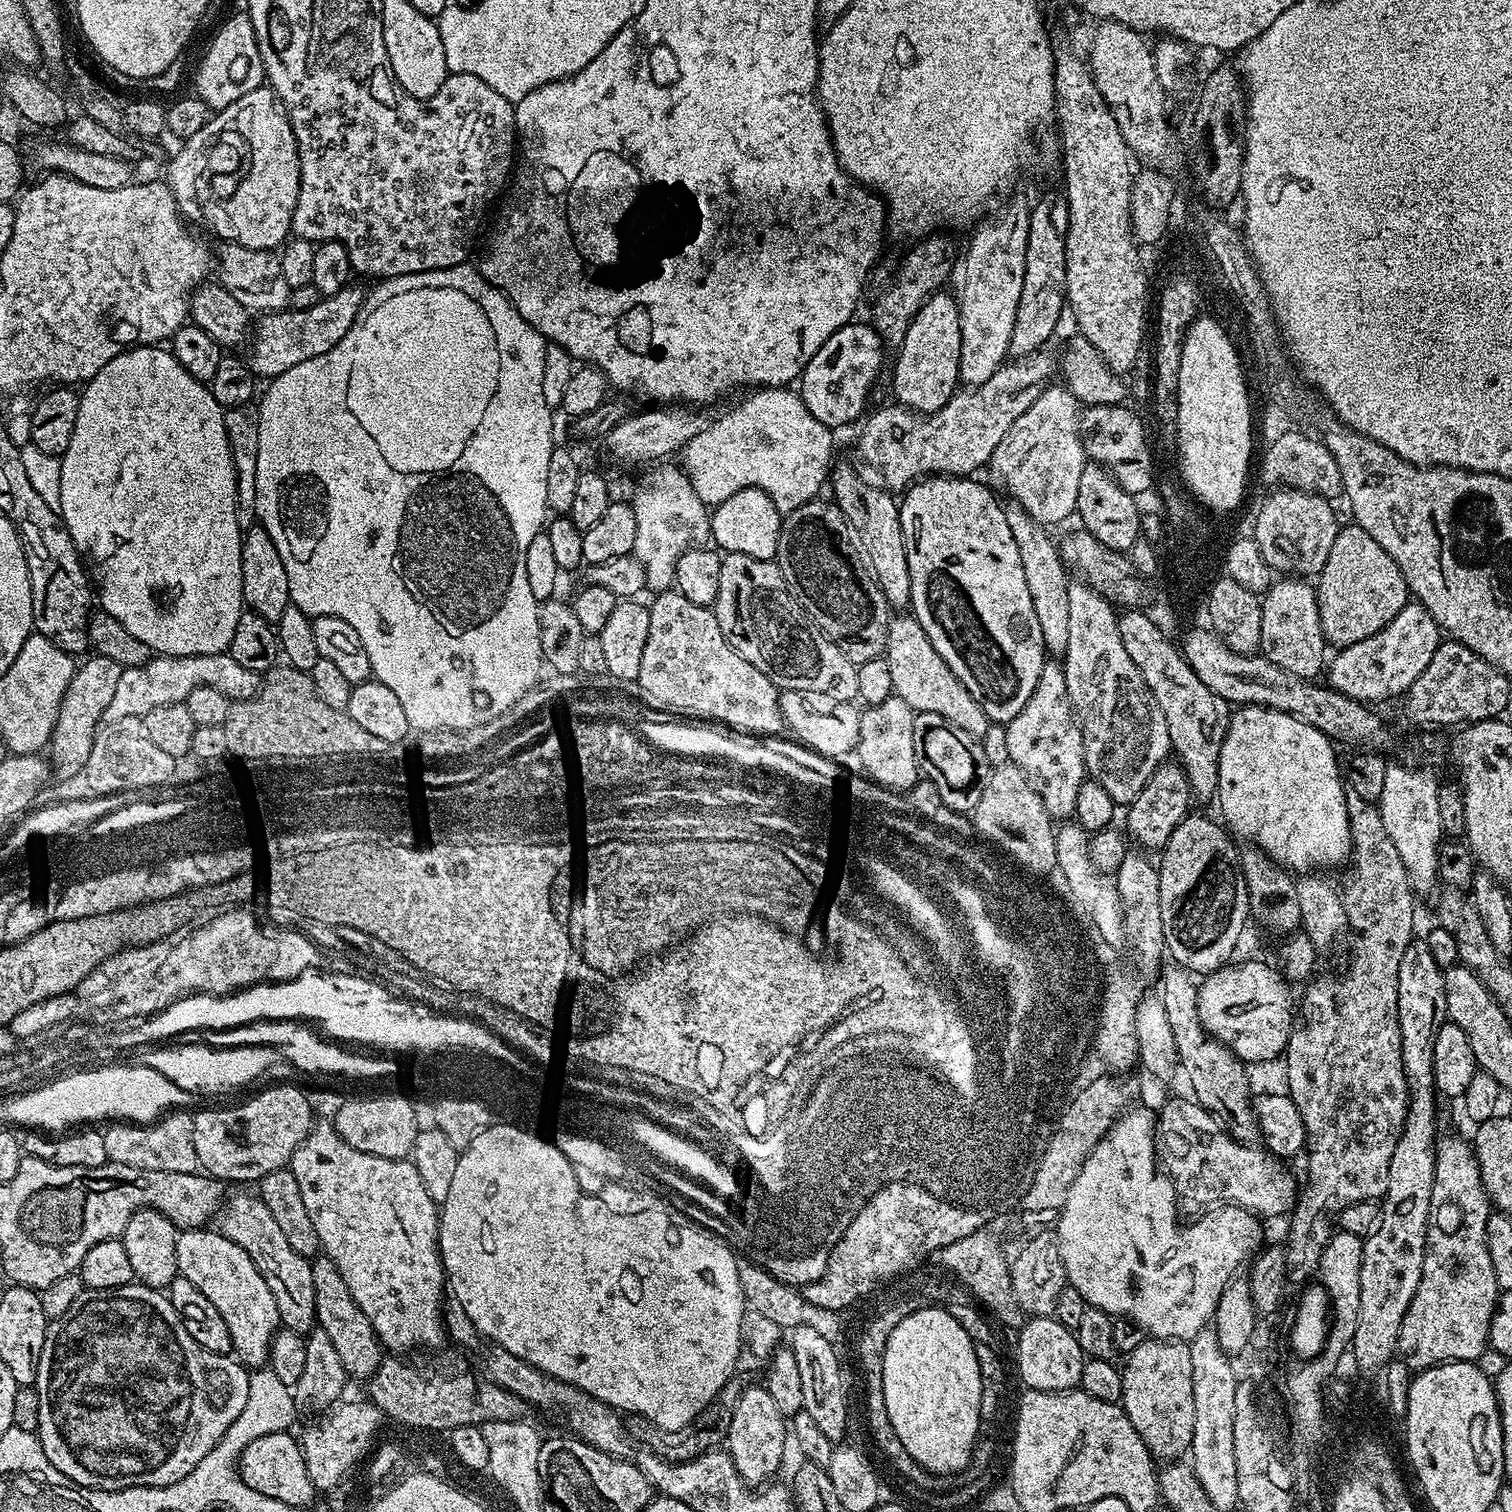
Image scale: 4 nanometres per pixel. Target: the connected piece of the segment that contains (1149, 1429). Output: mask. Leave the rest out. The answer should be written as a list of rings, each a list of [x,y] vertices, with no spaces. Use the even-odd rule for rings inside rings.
[[[1146,1338],[1122,1364],[1120,1404],[1157,1462],[1176,1462],[1189,1451],[1194,1434],[1194,1382],[1190,1350],[1183,1340]]]

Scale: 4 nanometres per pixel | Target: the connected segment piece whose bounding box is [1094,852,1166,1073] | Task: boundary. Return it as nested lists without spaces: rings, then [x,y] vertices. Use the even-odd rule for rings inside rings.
[[[1143,853],[1124,855],[1116,872],[1114,879],[1116,889],[1119,892],[1119,900],[1122,906],[1122,920],[1124,924],[1124,943],[1122,947],[1116,947],[1108,952],[1108,962],[1105,964],[1105,976],[1107,977],[1107,991],[1104,995],[1104,1011],[1101,1020],[1100,1038],[1094,1049],[1095,1055],[1100,1055],[1100,1060],[1113,1073],[1124,1072],[1132,1067],[1141,1055],[1139,1038],[1136,1033],[1136,1012],[1141,1002],[1145,999],[1147,984],[1156,976],[1160,968],[1160,959],[1166,956],[1166,945],[1164,943],[1164,927],[1162,926],[1161,886],[1159,869],[1152,865],[1142,856]]]

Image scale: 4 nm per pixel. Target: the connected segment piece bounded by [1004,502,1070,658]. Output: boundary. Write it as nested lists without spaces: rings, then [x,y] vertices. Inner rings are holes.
[[[1008,502],[1004,504],[1006,522],[1018,542],[1018,554],[1022,554],[1022,571],[1026,573],[1026,586],[1034,598],[1034,614],[1038,617],[1038,627],[1042,630],[1044,651],[1049,657],[1062,658],[1070,642],[1070,601],[1067,594],[1070,572],[1066,567],[1057,541],[1047,536],[1045,525],[1039,524],[1021,504]]]

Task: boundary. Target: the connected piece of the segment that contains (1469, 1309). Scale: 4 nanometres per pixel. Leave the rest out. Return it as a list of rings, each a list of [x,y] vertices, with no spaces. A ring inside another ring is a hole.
[[[1460,1136],[1439,1137],[1436,1146],[1436,1169],[1434,1170],[1434,1190],[1430,1194],[1430,1214],[1428,1215],[1428,1229],[1426,1230],[1426,1246],[1424,1247],[1424,1261],[1422,1262],[1422,1282],[1418,1282],[1418,1290],[1406,1310],[1406,1318],[1402,1318],[1402,1330],[1398,1334],[1399,1359],[1410,1370],[1423,1370],[1433,1368],[1436,1364],[1443,1364],[1449,1360],[1470,1360],[1476,1362],[1479,1356],[1490,1348],[1488,1335],[1490,1334],[1490,1322],[1496,1312],[1496,1301],[1500,1299],[1502,1291],[1500,1283],[1496,1280],[1494,1262],[1490,1262],[1490,1250],[1488,1249],[1488,1235],[1486,1234],[1486,1222],[1494,1211],[1490,1203],[1488,1189],[1484,1187],[1484,1178],[1480,1174],[1480,1161],[1474,1151],[1473,1145],[1468,1144]]]

